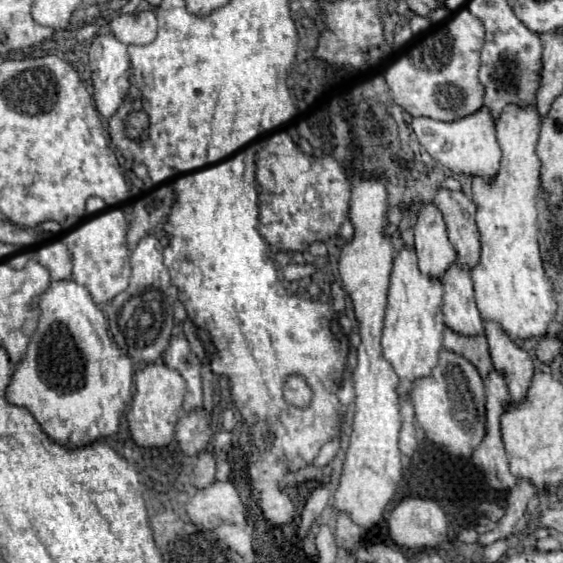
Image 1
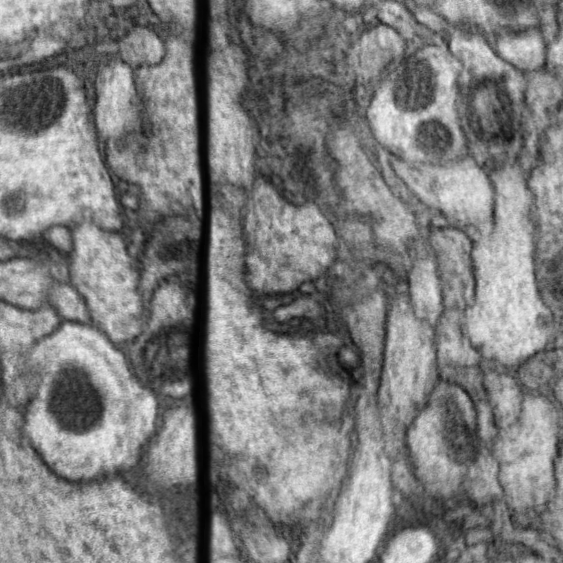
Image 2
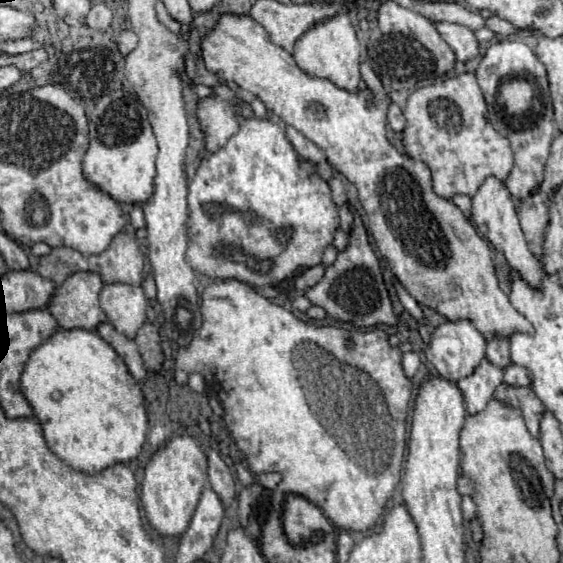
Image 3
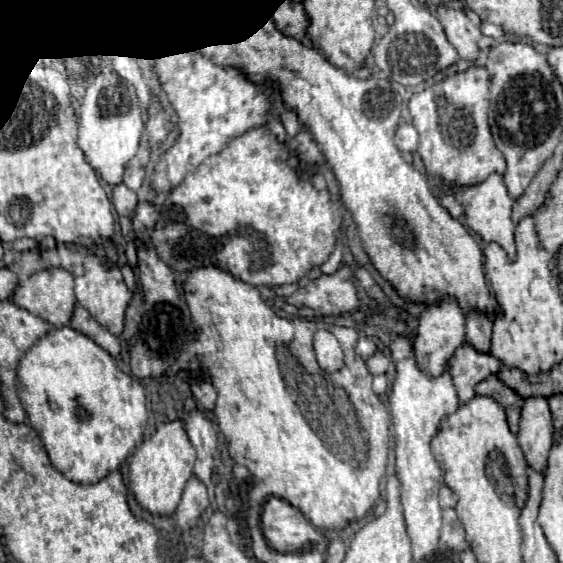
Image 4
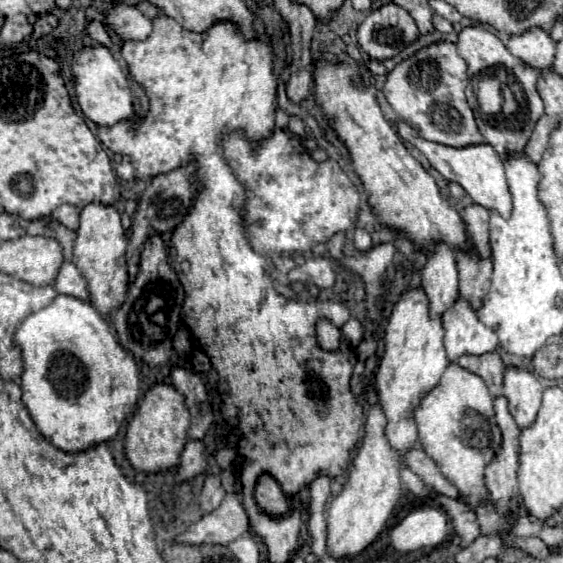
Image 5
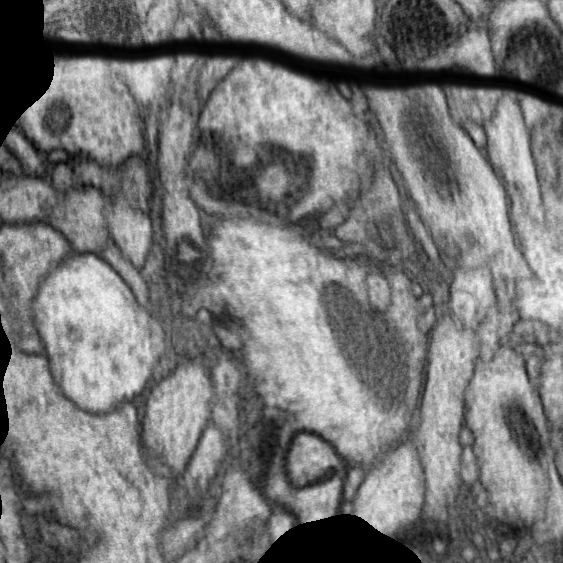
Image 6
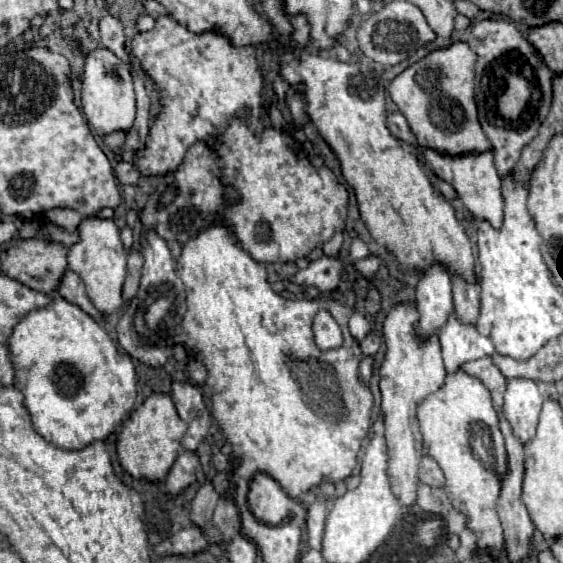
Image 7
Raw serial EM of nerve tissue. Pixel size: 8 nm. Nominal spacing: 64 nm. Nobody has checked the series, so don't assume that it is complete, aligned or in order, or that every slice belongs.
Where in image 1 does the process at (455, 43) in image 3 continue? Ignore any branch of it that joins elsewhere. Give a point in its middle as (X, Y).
(421, 3)

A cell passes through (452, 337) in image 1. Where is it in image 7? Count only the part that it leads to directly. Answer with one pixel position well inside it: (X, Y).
(491, 377)

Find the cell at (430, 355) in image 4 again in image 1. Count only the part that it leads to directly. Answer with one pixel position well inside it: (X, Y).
(435, 255)

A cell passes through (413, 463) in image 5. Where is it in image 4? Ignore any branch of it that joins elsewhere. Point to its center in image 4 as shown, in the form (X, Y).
(447, 499)

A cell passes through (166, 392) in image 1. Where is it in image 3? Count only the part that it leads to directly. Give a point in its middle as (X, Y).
(175, 478)

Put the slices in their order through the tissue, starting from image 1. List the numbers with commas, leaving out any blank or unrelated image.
1, 2, 5, 7, 4, 6, 3

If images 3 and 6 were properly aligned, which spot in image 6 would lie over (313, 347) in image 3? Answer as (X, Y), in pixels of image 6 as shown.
(344, 291)

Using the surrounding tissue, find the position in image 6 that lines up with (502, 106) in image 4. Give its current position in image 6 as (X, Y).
(506, 59)

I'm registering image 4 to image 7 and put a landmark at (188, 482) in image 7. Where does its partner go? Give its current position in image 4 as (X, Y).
(201, 503)

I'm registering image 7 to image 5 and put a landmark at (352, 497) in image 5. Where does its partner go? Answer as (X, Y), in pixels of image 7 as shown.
(356, 495)

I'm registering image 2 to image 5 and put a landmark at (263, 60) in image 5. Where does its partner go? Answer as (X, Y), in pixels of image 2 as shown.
(226, 94)

